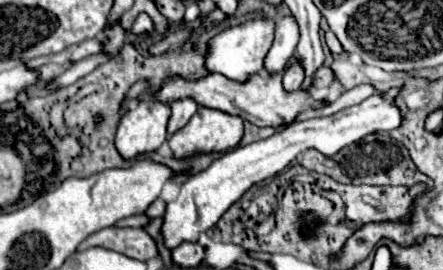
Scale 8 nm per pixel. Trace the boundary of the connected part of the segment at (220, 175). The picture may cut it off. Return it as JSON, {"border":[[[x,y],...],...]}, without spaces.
{"border":[[[390,90],[384,96],[370,96],[362,104],[350,106],[346,110],[340,110],[326,118],[314,118],[290,124],[284,132],[278,132],[266,140],[252,142],[248,146],[236,146],[234,150],[228,150],[218,160],[214,160],[204,172],[190,176],[174,202],[166,204],[166,214],[162,220],[162,242],[168,250],[180,246],[182,242],[198,242],[198,236],[206,230],[210,230],[222,214],[254,184],[280,174],[286,166],[290,166],[300,152],[308,148],[320,150],[324,156],[334,156],[344,146],[358,142],[366,134],[372,132],[388,132],[396,126],[400,126],[400,114],[398,108],[392,104],[396,96],[396,90]]]}

